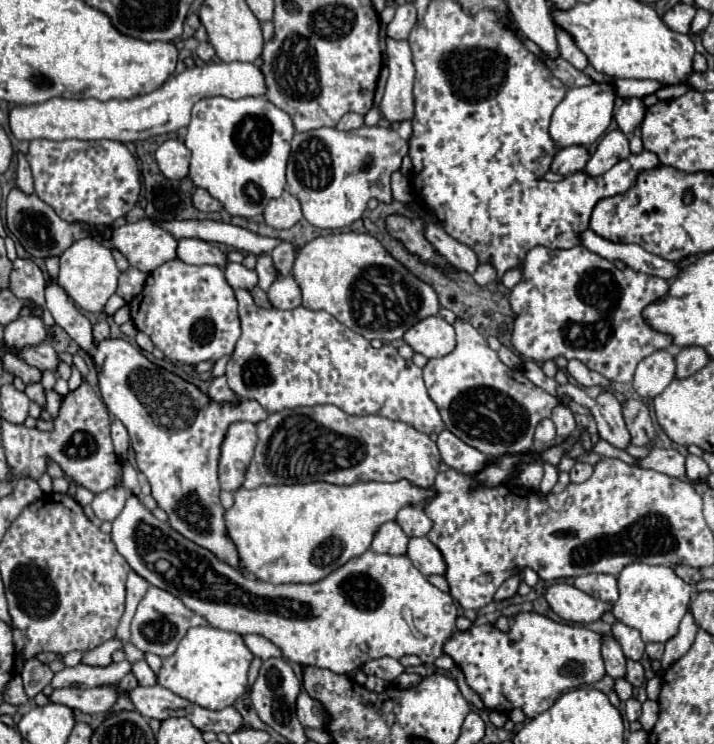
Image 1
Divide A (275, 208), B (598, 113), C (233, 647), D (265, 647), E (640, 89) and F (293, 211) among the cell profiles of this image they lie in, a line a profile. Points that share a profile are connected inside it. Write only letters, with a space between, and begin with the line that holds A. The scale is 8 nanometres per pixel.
A F
B
C
D
E

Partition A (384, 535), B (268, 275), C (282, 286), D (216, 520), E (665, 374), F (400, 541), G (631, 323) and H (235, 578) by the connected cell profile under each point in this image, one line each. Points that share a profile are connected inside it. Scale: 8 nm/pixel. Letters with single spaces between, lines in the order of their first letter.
A F
B
C
D
E
G
H

